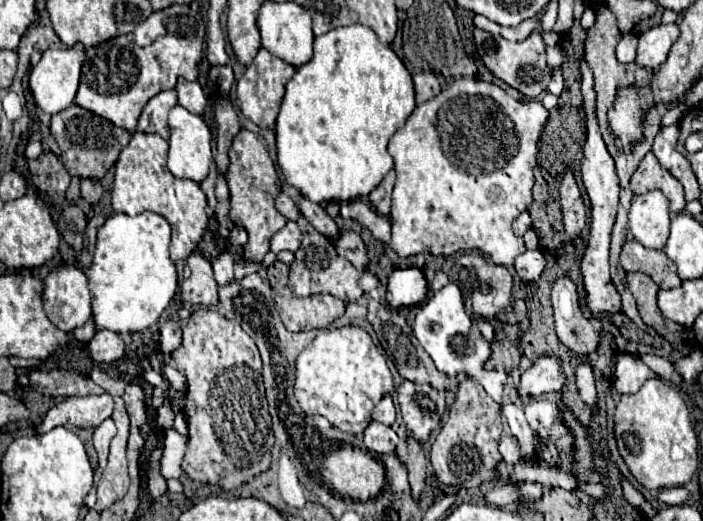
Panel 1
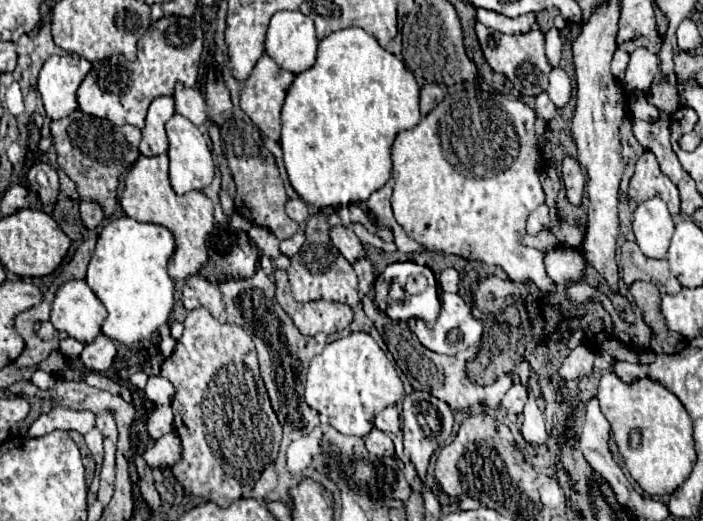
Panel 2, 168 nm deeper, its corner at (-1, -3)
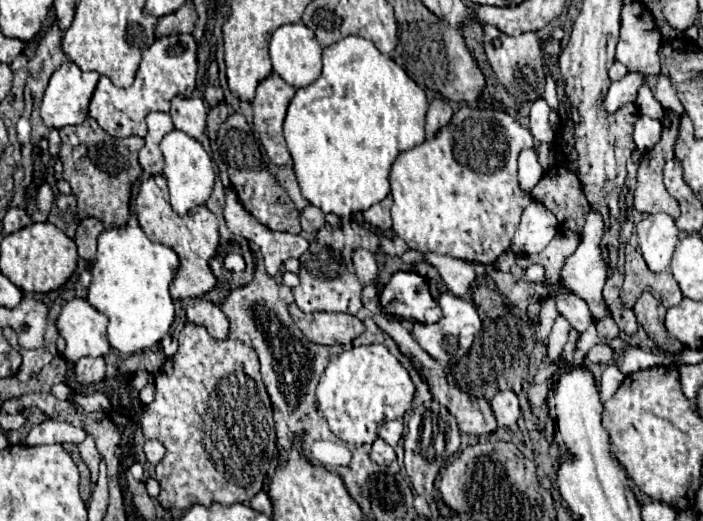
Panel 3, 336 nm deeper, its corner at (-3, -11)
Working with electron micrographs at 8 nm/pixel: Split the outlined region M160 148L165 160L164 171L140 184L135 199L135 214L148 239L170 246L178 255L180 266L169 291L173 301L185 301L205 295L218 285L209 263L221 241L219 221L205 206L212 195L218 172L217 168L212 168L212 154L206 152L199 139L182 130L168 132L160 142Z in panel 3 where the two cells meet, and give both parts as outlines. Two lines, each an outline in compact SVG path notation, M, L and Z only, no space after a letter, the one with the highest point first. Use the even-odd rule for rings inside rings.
M172 130L160 142L164 155L164 171L169 191L170 205L179 216L189 213L193 208L205 204L214 189L217 168L212 168L212 154L206 152L199 139L192 138L182 130Z
M164 173L152 175L140 184L136 196L135 214L138 225L152 242L170 246L178 255L180 266L169 287L171 298L183 301L205 295L218 285L210 268L210 259L215 256L221 241L219 221L205 204L193 208L184 216L179 216L170 205L167 179Z

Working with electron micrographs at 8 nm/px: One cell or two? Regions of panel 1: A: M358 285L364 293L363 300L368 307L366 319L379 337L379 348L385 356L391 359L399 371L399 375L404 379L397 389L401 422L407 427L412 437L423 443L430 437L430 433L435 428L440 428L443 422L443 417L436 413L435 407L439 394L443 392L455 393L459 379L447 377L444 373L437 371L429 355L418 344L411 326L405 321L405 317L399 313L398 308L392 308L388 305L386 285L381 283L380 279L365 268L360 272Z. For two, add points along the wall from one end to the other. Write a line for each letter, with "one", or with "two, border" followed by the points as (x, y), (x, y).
A: two, border (404, 380), (407, 379), (419, 383), (426, 382), (439, 393)

